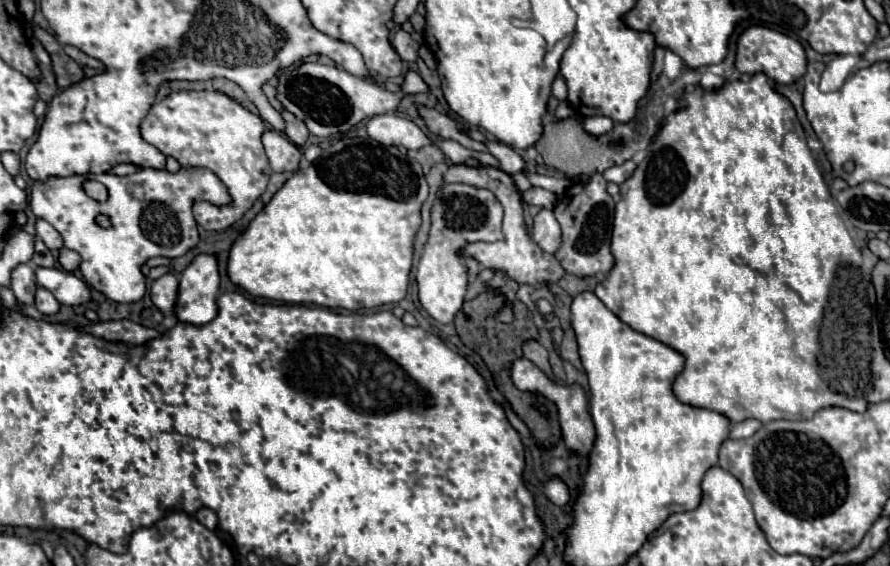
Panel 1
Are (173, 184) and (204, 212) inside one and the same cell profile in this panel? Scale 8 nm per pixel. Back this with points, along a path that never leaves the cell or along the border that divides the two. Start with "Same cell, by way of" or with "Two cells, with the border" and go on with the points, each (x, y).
Two cells, with the border (230, 201), (230, 203), (223, 206), (215, 205), (205, 200), (193, 203), (192, 212), (199, 229), (202, 231)

